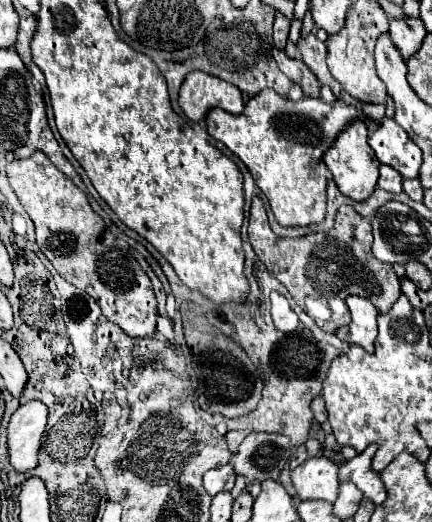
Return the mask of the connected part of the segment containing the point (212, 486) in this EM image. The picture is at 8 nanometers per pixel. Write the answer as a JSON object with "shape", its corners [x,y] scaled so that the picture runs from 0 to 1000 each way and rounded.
{"shape":[[[528,889],[500,893],[472,908],[472,935],[486,950],[500,950],[505,943],[519,943],[519,939],[532,943],[542,931],[542,916],[546,916],[546,904],[537,900],[537,893]]]}

